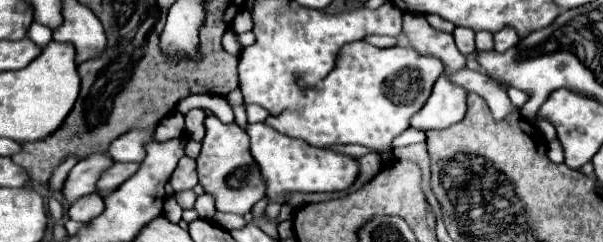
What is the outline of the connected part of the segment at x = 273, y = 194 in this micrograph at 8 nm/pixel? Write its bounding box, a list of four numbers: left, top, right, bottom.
[247,124,359,204]

